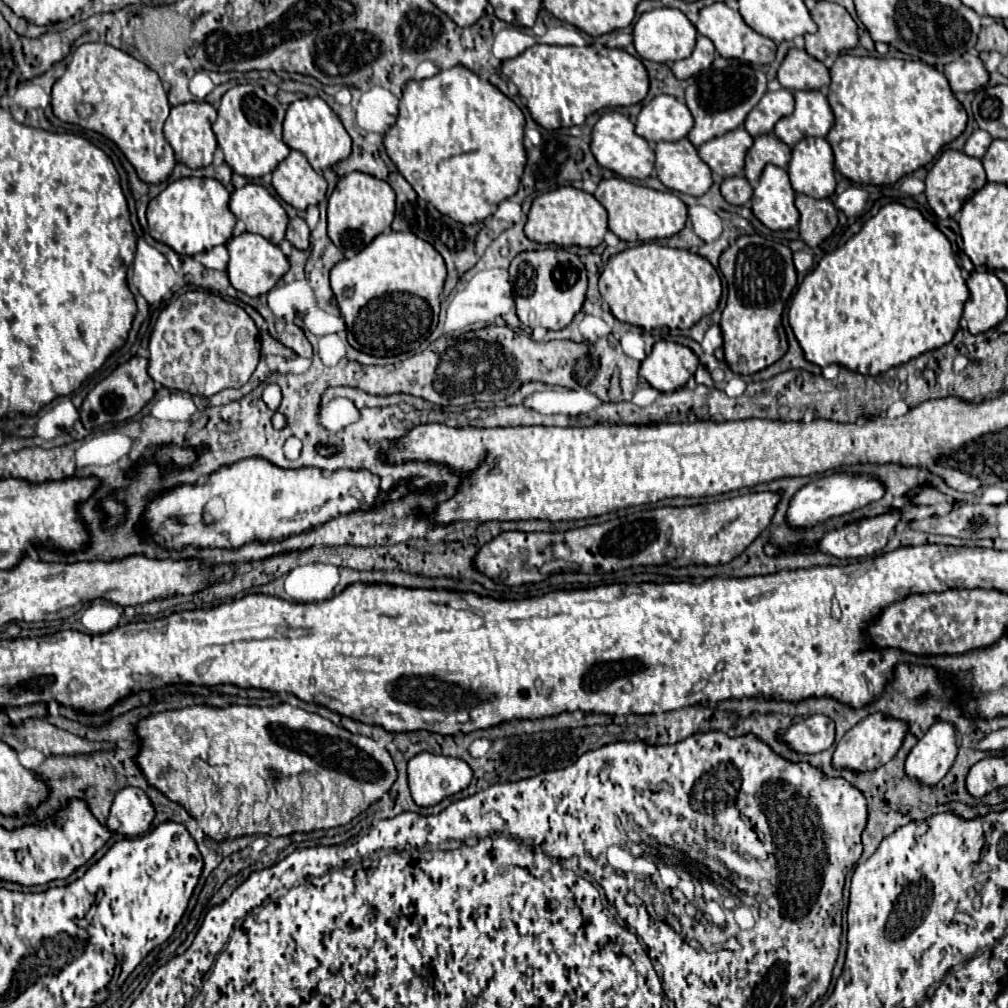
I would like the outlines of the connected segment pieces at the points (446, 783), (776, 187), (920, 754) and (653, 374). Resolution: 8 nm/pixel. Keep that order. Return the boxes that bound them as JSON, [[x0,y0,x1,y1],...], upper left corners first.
[[408,752,470,808],[752,164,798,230],[904,722,956,788],[640,340,698,392]]

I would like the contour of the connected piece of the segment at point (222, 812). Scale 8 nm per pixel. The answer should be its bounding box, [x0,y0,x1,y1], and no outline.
[136,704,398,840]

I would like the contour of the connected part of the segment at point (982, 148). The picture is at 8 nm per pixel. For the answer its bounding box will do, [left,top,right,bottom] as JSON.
[964,130,992,158]

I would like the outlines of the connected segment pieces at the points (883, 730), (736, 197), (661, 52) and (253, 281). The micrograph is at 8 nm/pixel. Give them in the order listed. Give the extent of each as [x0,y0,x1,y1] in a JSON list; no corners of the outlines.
[[832,714,906,772],[720,174,752,206],[634,8,696,62],[228,232,290,296]]

